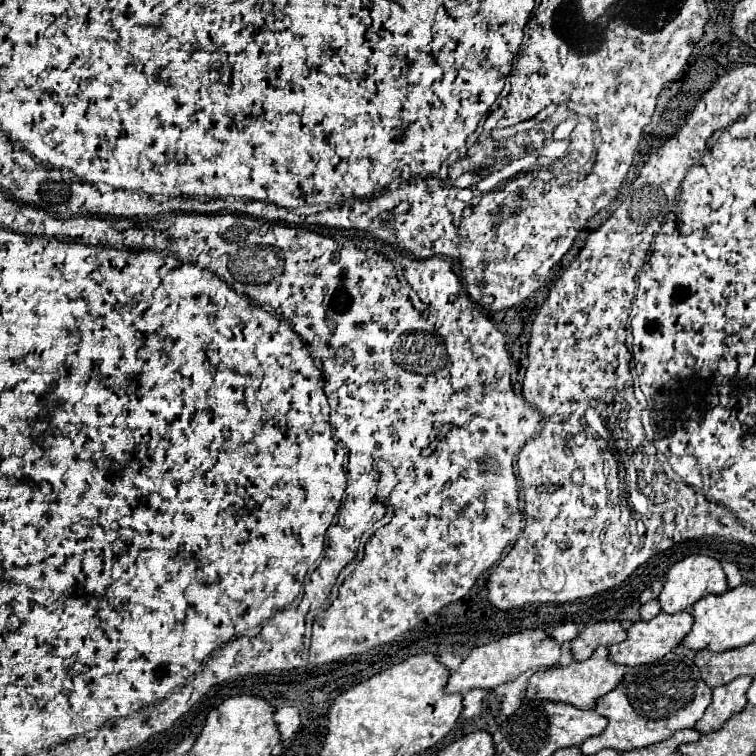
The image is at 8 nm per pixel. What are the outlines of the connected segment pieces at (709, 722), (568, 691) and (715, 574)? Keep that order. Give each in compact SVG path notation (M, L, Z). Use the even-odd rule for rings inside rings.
M737 677L727 685L713 689L713 703L707 707L705 715L697 721L695 729L701 733L711 733L721 729L733 715L741 713L747 705L747 689L751 685L751 677Z
M597 647L595 653L585 659L585 661L575 661L567 667L547 667L539 669L531 675L529 679L529 689L535 693L527 693L527 699L549 699L549 701L561 701L561 703L571 703L579 709L593 709L595 701L615 689L619 681L625 675L625 667L617 665L609 659L607 647Z
M689 555L681 561L677 561L669 573L667 573L667 581L665 587L659 595L659 603L663 607L665 613L679 613L679 611L687 611L689 607L693 607L701 597L705 597L707 593L725 593L727 587L727 577L723 573L723 567L717 559L709 557L709 555Z

